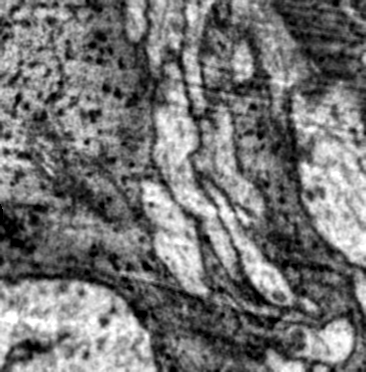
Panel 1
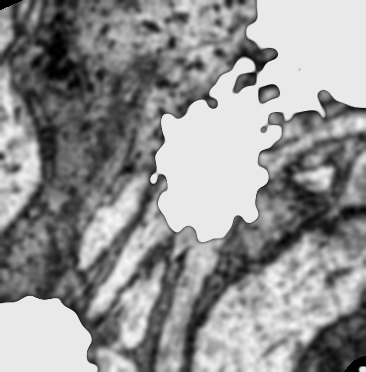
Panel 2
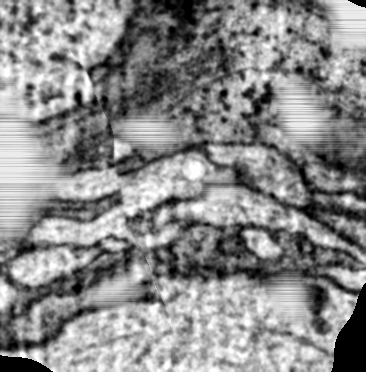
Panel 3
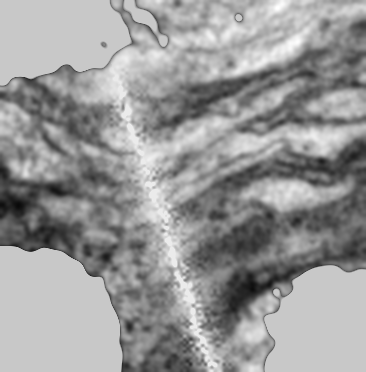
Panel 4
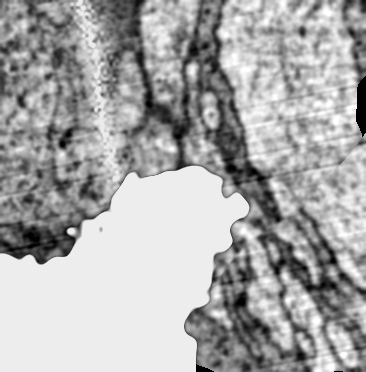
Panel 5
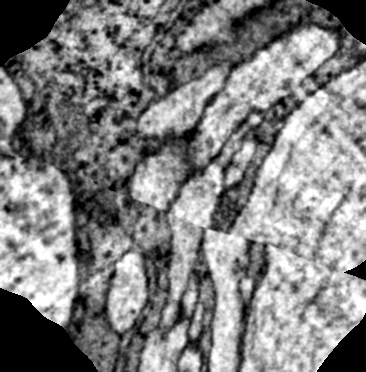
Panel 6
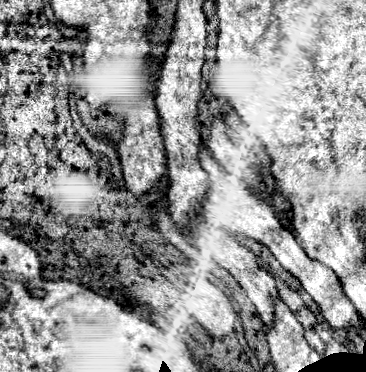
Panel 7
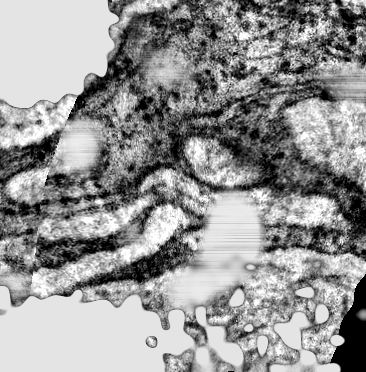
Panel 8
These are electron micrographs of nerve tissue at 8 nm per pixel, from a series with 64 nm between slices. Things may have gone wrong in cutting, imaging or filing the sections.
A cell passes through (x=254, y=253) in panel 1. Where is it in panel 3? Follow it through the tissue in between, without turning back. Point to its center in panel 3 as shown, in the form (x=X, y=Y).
(x=37, y=268)

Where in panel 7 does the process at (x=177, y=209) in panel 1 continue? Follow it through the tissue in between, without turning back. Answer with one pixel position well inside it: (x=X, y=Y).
(x=211, y=307)

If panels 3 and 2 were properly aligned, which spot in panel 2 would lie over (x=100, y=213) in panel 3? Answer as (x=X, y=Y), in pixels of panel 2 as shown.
(x=117, y=262)

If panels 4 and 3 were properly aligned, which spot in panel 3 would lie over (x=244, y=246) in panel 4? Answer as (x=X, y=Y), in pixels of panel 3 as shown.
(x=113, y=100)

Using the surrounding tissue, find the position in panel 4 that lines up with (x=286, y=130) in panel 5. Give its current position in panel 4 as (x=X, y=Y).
(x=153, y=48)

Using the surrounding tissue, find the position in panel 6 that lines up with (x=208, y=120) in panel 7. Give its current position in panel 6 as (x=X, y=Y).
(x=246, y=143)

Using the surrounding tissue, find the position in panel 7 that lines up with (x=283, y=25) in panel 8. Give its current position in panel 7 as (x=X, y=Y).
(x=19, y=134)

